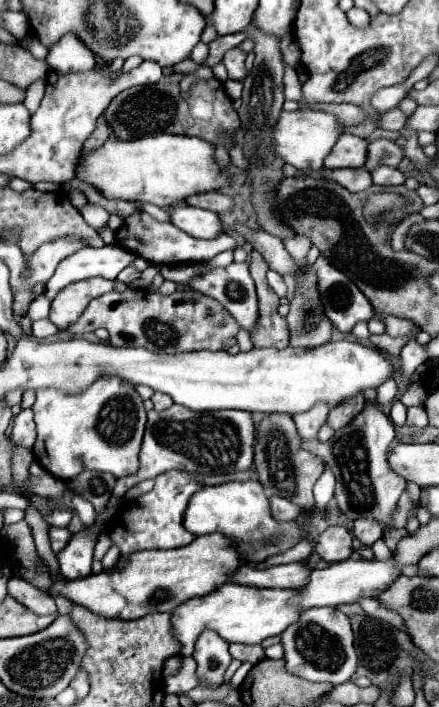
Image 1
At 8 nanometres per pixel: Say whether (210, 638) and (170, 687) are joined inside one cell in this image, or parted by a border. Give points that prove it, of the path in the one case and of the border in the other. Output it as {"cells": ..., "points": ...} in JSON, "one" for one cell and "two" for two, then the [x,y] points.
{"cells":"two","points":[[192,656],[193,659],[196,661],[197,675],[206,686]]}

